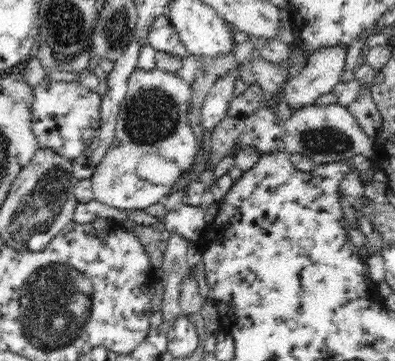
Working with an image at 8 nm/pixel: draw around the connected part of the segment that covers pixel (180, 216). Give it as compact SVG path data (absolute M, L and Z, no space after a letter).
M180 205L175 210L168 212L161 220L165 223L166 230L175 235L181 235L189 242L197 242L197 238L207 227L205 211L201 206Z

